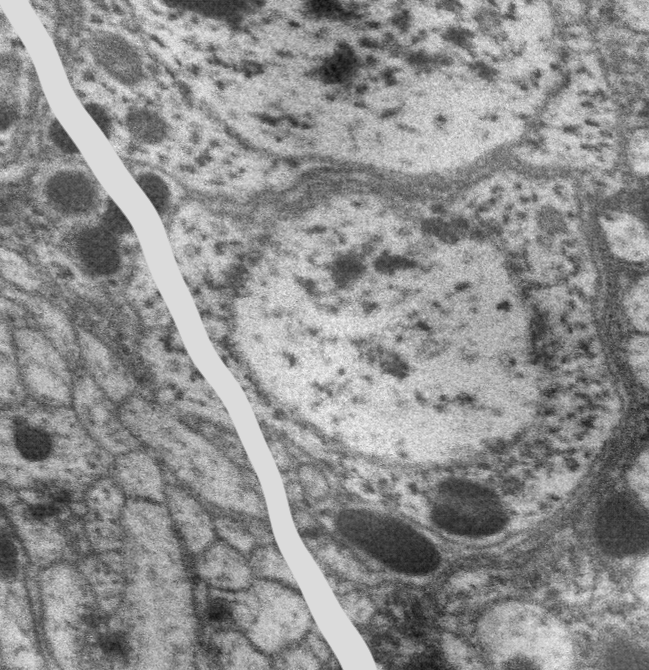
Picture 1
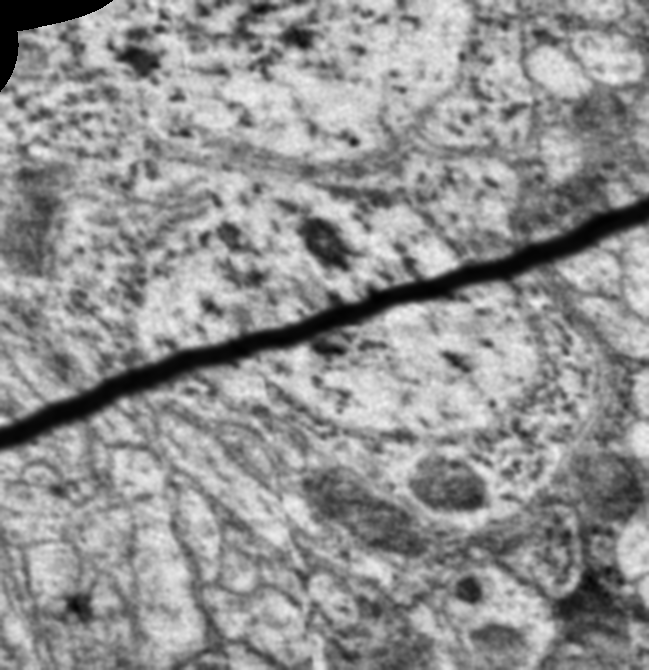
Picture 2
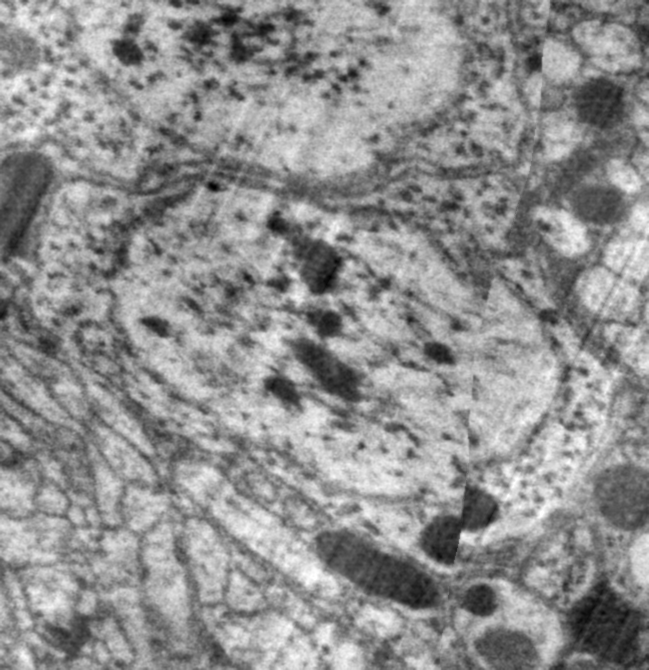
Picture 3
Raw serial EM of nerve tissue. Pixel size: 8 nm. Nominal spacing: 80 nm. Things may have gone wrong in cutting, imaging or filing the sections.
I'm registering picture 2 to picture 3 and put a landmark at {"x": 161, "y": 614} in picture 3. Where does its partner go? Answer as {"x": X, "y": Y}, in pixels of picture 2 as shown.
{"x": 159, "y": 598}

